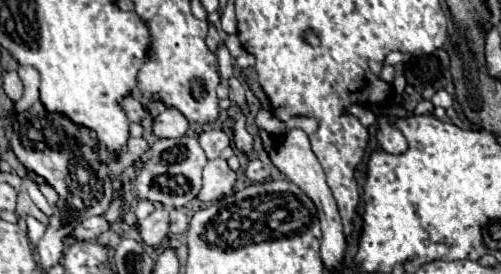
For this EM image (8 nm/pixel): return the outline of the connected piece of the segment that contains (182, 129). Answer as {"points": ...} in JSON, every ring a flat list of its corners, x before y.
{"points":[[166,108,162,114,154,118,154,126,152,126,154,136,158,138,180,138,188,132,188,128,190,128,190,122,176,108]]}

